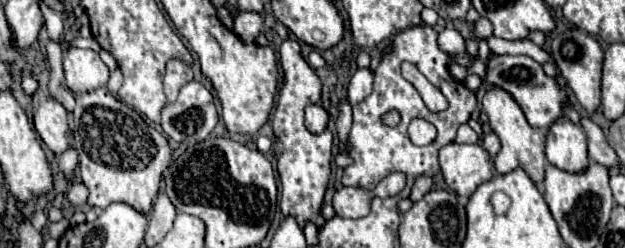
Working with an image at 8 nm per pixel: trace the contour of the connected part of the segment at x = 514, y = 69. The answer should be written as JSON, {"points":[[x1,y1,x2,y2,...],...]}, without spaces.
{"points":[[501,54,501,56,491,56,487,62,487,72,485,72,485,82,489,86,501,88,509,92,515,102,521,106,525,118,533,128,549,128,559,116,563,116,563,100,567,94,557,86,557,82,549,76,545,76,543,66,535,62,529,56,511,56,511,54]]}

